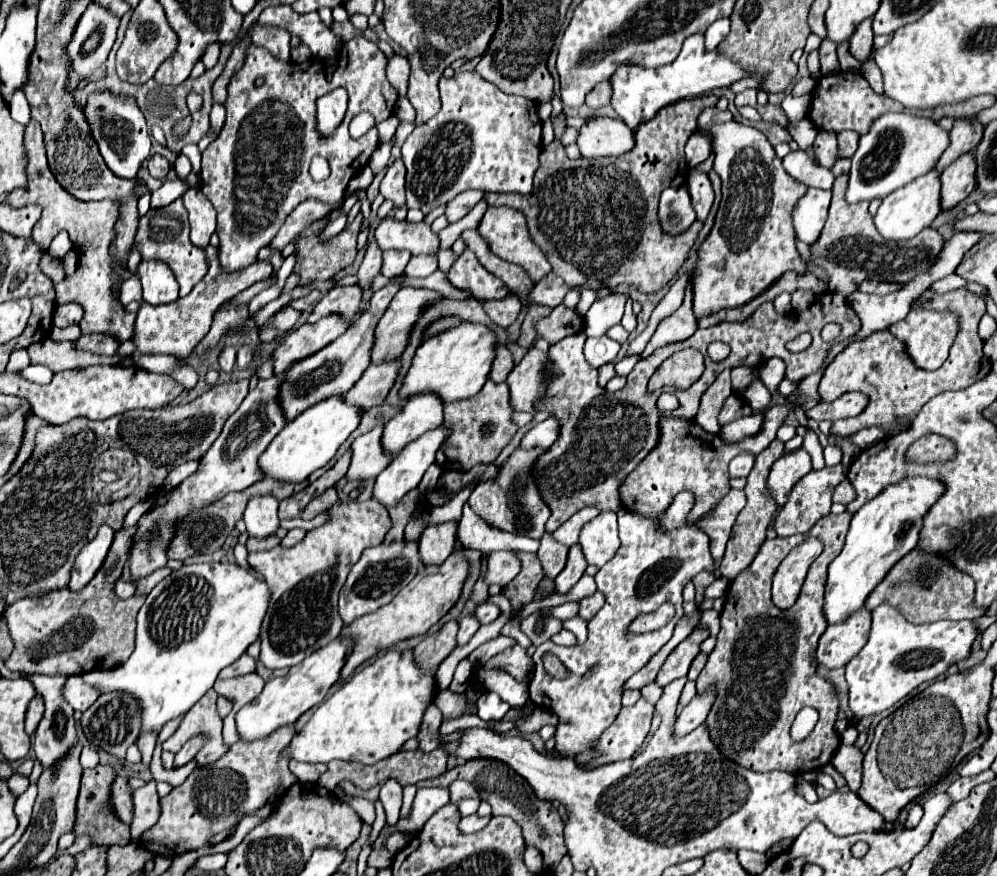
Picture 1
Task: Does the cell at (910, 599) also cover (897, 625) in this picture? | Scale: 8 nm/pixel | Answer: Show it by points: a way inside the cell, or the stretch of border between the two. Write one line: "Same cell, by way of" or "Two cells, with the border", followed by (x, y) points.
Two cells, with the border (872, 613), (877, 606), (890, 604), (911, 624), (930, 624), (942, 619), (967, 619), (973, 621)

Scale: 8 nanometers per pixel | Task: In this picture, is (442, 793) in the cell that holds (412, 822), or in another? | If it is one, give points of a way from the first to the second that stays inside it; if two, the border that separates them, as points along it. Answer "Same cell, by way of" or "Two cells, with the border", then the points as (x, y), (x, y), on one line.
Same cell, by way of (421, 798)

